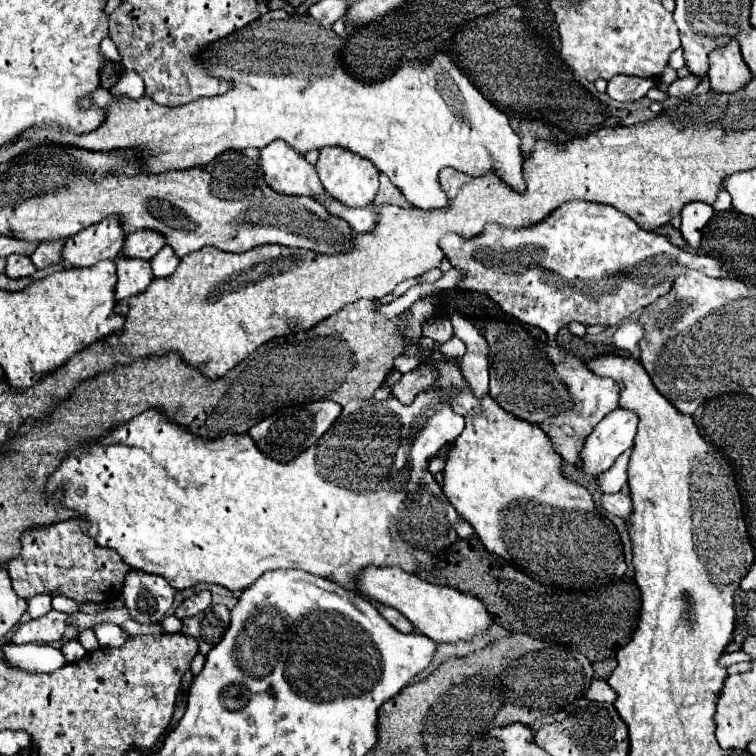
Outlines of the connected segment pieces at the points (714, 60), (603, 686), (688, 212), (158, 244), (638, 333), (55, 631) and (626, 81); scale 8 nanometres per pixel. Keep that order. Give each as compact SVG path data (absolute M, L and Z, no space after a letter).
M732 42L710 54L708 76L710 76L710 90L716 90L718 94L738 92L752 80L748 66L744 66L744 60L740 58L738 42Z
M592 680L590 688L586 690L586 698L594 702L606 702L612 704L616 700L616 692L610 688L606 680Z
M691 202L684 206L684 210L681 212L680 232L684 236L684 240L696 248L700 246L700 240L702 240L702 228L706 226L706 222L709 222L714 213L714 209L711 205L704 202Z
M152 230L136 232L124 240L124 246L118 256L150 260L162 246L164 246L164 238L160 238L160 234L152 234Z
M638 320L626 322L626 324L622 324L622 326L614 332L614 344L616 344L620 350L630 352L632 358L638 358L638 342L642 340L642 336L644 336L644 330L642 330L642 326L640 326Z
M50 610L42 618L36 618L36 620L30 620L26 624L18 626L16 634L12 636L12 642L16 642L16 644L26 644L26 642L50 644L50 642L62 640L64 630L66 630L66 620L68 620L68 614Z
M614 76L607 85L606 93L618 102L634 102L642 98L650 88L654 86L654 80L636 78L636 76Z

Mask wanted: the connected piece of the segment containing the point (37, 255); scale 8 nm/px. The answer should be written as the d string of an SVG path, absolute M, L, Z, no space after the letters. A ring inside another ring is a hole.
M42 242L42 244L38 244L38 248L30 256L32 264L36 268L46 268L50 264L60 262L60 246L64 246L64 242Z

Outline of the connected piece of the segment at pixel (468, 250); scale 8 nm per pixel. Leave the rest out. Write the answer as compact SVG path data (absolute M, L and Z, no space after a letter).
M572 200L572 202L566 202L562 204L560 208L556 208L544 222L536 224L536 226L530 226L530 228L504 228L504 226L498 226L498 224L486 224L484 230L474 236L474 238L460 238L458 234L448 234L442 238L442 244L440 248L444 250L448 262L452 264L452 268L456 268L460 274L462 274L462 280L458 282L458 288L460 290L468 290L468 292L482 292L486 296L490 296L496 304L500 304L500 308L506 312L506 314L512 314L516 318L516 312L518 312L518 320L524 320L526 324L532 324L536 328L542 328L548 338L556 336L556 332L564 326L568 326L572 320L576 322L582 322L582 324L606 324L606 326L614 326L618 324L620 320L628 318L630 314L646 308L648 304L652 304L656 298L660 298L662 294L670 292L674 280L686 272L686 270L698 270L706 276L730 276L722 266L720 266L720 260L712 258L712 256L704 256L704 254L688 254L686 250L678 248L678 246L672 246L668 242L668 238L656 234L656 232L648 232L644 228L640 228L632 218L628 218L626 214L622 214L620 210L612 208L612 206L604 206L604 204L594 204L594 202L584 202L584 200Z

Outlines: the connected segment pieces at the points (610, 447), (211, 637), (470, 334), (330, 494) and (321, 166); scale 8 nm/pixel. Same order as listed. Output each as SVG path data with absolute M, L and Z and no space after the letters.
M616 408L606 414L586 438L584 448L578 454L580 464L576 466L576 474L594 480L602 472L606 472L614 464L614 460L632 446L636 428L638 418L630 410Z
M216 604L192 618L186 618L182 622L180 632L196 638L200 646L200 654L206 656L222 640L228 626L230 626L230 610L222 604Z
M454 312L450 320L454 334L468 346L468 354L460 360L462 374L472 384L476 398L482 398L488 392L488 346L484 336L460 312Z
M428 390L428 392L420 392L420 394L414 398L414 402L412 402L410 406L402 406L396 398L388 398L388 400L380 400L380 402L374 400L374 398L370 398L370 400L352 400L352 402L348 402L348 404L342 408L340 416L338 416L336 422L330 426L330 430L328 430L312 448L304 450L304 454L300 454L300 458L296 458L296 460L290 462L290 464L272 462L272 458L260 454L260 450L256 450L256 444L252 442L252 438L248 438L246 434L232 434L232 436L224 436L224 438L220 438L220 440L192 438L192 434L188 434L188 430L180 430L180 426L172 426L172 422L164 422L164 418L160 418L160 414L152 414L152 410L146 410L144 414L132 418L130 422L120 424L118 430L112 430L112 434L110 434L110 436L104 436L102 440L98 440L98 444L94 442L94 444L88 444L88 446L84 446L84 448L72 452L72 454L68 454L68 458L64 458L64 462L60 464L60 468L58 468L58 470L52 474L52 478L48 480L48 488L46 488L46 490L48 490L48 492L54 492L54 490L62 488L62 490L64 490L64 504L70 506L70 510L76 510L82 518L86 518L86 520L90 522L88 534L90 534L90 537L94 538L98 545L116 550L116 552L118 552L132 568L136 568L136 570L144 570L146 574L156 574L156 576L166 578L168 584L170 584L172 588L182 590L182 596L184 596L184 598L188 598L188 596L194 594L194 590L184 590L184 588L196 588L196 586L200 586L200 584L218 584L218 586L224 586L224 588L228 588L228 590L232 590L232 592L240 592L240 590L246 590L248 586L252 586L252 584L256 582L256 578L260 578L264 572L276 570L276 568L302 568L302 570L306 570L306 572L310 572L310 574L328 578L328 580L340 584L342 588L352 590L352 592L358 594L358 590L356 590L356 578L358 578L360 570L364 570L366 566L400 566L400 568L404 568L406 572L412 572L412 574L420 574L422 570L424 570L424 572L426 572L426 570L432 572L432 570L436 570L438 558L444 556L446 550L458 540L458 536L456 536L456 526L458 526L458 520L460 520L460 518L458 518L458 512L452 508L452 504L450 504L448 498L444 496L442 488L436 484L434 476L428 472L428 462L430 462L430 458L434 458L434 454L438 454L438 450L440 450L444 444L450 444L450 442L462 432L462 428L464 428L464 418L458 416L458 414L448 406L448 392L450 392L450 390L440 390L440 392Z
M326 146L320 150L320 156L316 160L316 172L320 176L324 192L348 208L370 206L374 202L374 196L378 194L378 168L370 160L364 160L358 154L340 146Z

